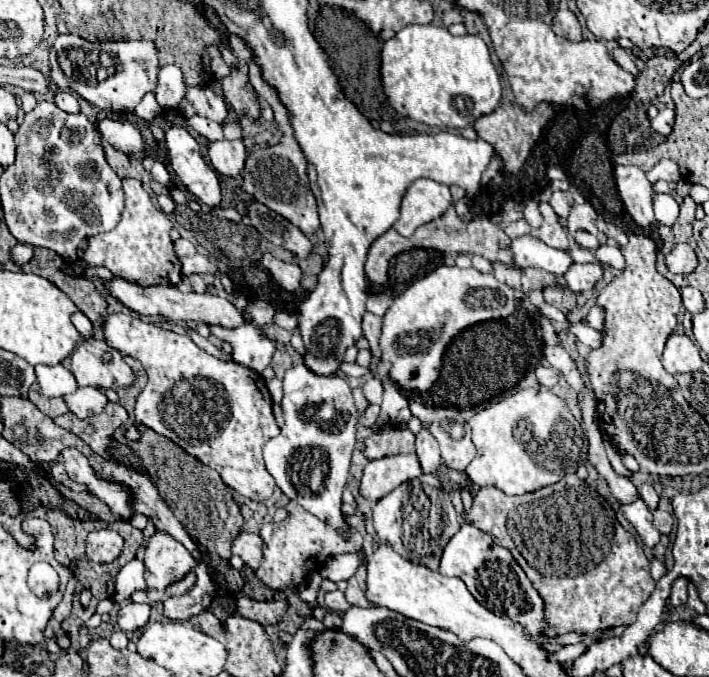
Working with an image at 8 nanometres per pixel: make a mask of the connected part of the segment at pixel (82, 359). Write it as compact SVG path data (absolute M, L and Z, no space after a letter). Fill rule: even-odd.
M82 340L72 354L72 374L78 386L120 390L134 384L136 376L118 350L108 350L104 340Z

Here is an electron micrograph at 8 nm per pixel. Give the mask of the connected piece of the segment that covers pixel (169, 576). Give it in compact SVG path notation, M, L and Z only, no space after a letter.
M156 532L144 550L144 580L152 590L166 590L196 566L192 554L170 534Z

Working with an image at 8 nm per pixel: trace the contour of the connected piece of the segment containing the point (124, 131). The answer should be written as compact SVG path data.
M100 120L98 132L102 140L106 140L110 146L124 154L136 154L144 148L144 140L140 136L140 130L132 126L130 122L118 122L118 120Z

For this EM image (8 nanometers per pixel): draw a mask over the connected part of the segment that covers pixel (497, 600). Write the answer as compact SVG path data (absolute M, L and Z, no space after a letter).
M462 522L460 530L450 538L450 542L444 548L442 562L440 562L440 574L456 576L456 578L464 580L470 594L484 608L488 608L494 614L510 616L512 620L526 626L526 630L532 636L542 636L546 642L560 644L560 646L576 644L580 640L580 634L576 634L576 632L568 632L568 634L560 634L560 636L546 634L548 624L546 624L546 616L544 616L544 600L540 598L540 594L528 580L524 570L518 566L518 574L516 574L514 566L518 566L514 556L506 548L498 546L490 534L474 528L470 522Z

